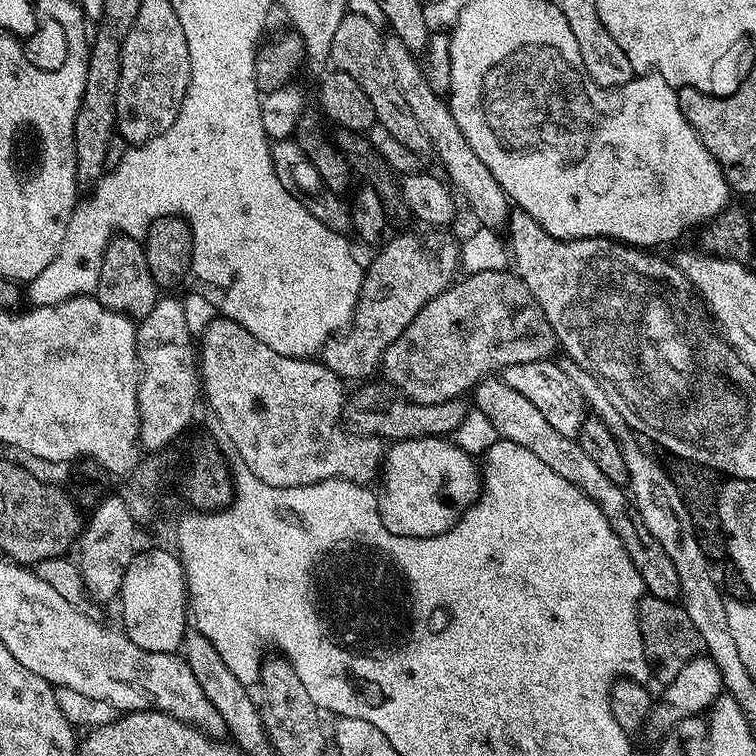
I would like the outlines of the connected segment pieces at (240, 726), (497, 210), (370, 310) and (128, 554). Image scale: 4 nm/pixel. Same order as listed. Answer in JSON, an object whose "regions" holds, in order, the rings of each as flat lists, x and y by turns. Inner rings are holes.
{"regions":[[[192,630,184,637,182,645,182,655,188,661,190,670,194,670,194,678,198,678,198,686,202,686,202,690,213,706,218,710,227,731,232,732,231,739,237,748,242,752,250,748,250,746,270,746,270,738,266,734,266,730,262,726,262,718,257,701,250,693,249,685,238,682,238,678,234,678,234,674,230,674,230,670,226,666,226,662,222,662,222,658,218,654,218,650,214,650,214,646,208,640,207,635,199,630]],[[394,34,384,36,384,49,386,56,390,58,390,66,394,70,394,82,406,106,410,106,410,114,414,114,414,119,418,121,422,134,430,138,432,152,440,159,441,166,449,176,447,179,462,198,464,195,465,200,472,207,473,214,481,220,479,223,483,227,493,230,503,229,510,215,508,195,502,190,502,186,498,186,486,162,482,162,482,158,478,158,474,150,470,150,470,142,466,142,466,134,458,130,458,122,454,122,454,114,448,109,447,99,432,89,421,61,420,64,416,61,419,60,417,53,410,51,406,42,402,42,402,38]],[[404,232,401,236,396,236,376,257,372,260,372,265,364,268,364,281,362,290,356,299,356,309,352,315,352,323,347,329,326,341,322,349,322,363,334,374,345,382,360,380,363,376,368,376,372,371,381,367,386,350,390,342,414,322,414,314,426,306,438,294,447,290,449,284,457,279,456,267,462,264,462,252,455,248,448,240,423,240,420,236,415,236,412,232]],[[109,494,100,501,98,507,91,509,89,518,86,520,86,527,78,540,78,563,80,573,84,579,84,585,89,597,96,600,115,601,120,594,122,578,126,574,126,566,130,566,132,557,138,551,136,545,136,532,138,525,126,510,126,502,119,495]]]}

